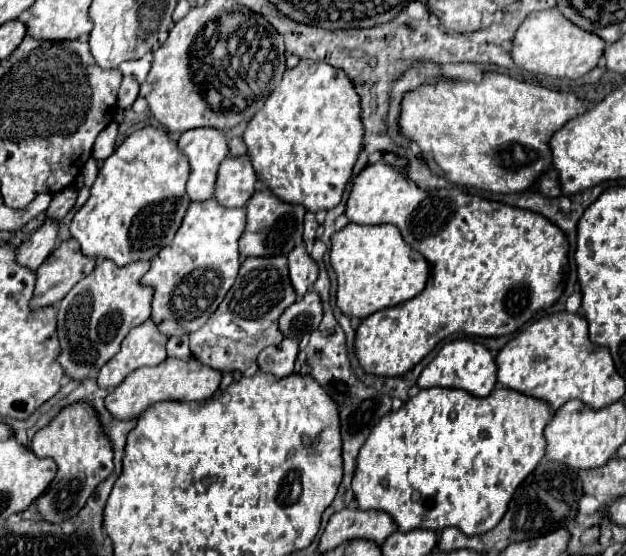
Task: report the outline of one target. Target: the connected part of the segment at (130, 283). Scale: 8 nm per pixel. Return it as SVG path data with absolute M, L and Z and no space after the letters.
M101 260L91 274L87 274L83 280L79 280L71 292L59 302L57 306L57 334L61 340L61 354L57 362L63 366L65 374L77 380L83 378L95 378L105 362L109 362L123 342L123 338L129 334L131 328L139 326L151 316L151 300L153 300L153 288L141 284L143 274L149 270L151 262L131 262L129 266L117 266L115 262Z

